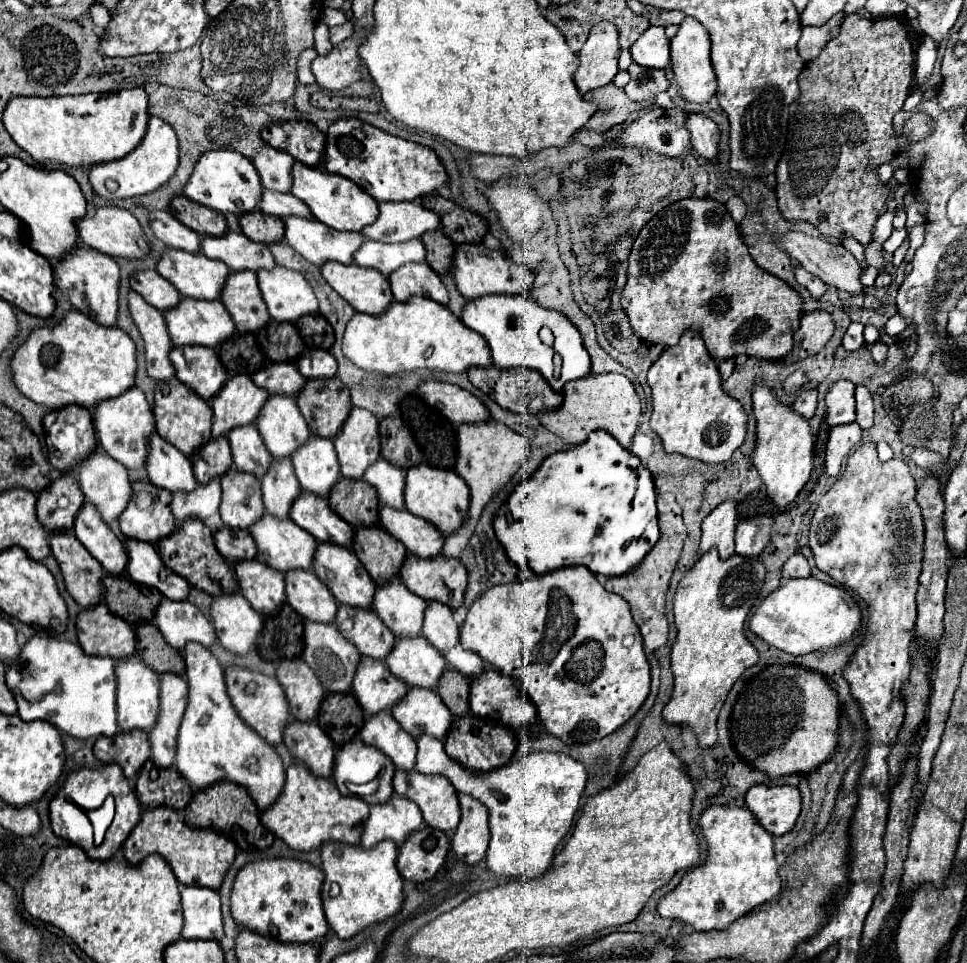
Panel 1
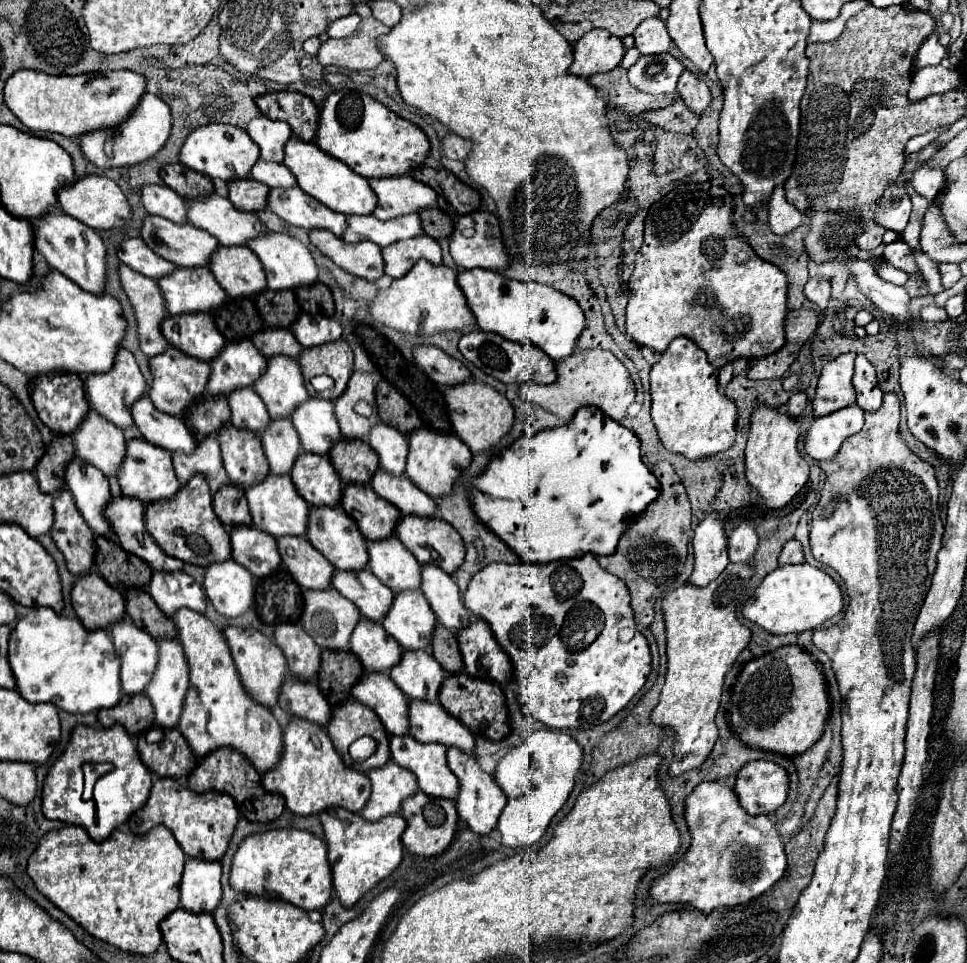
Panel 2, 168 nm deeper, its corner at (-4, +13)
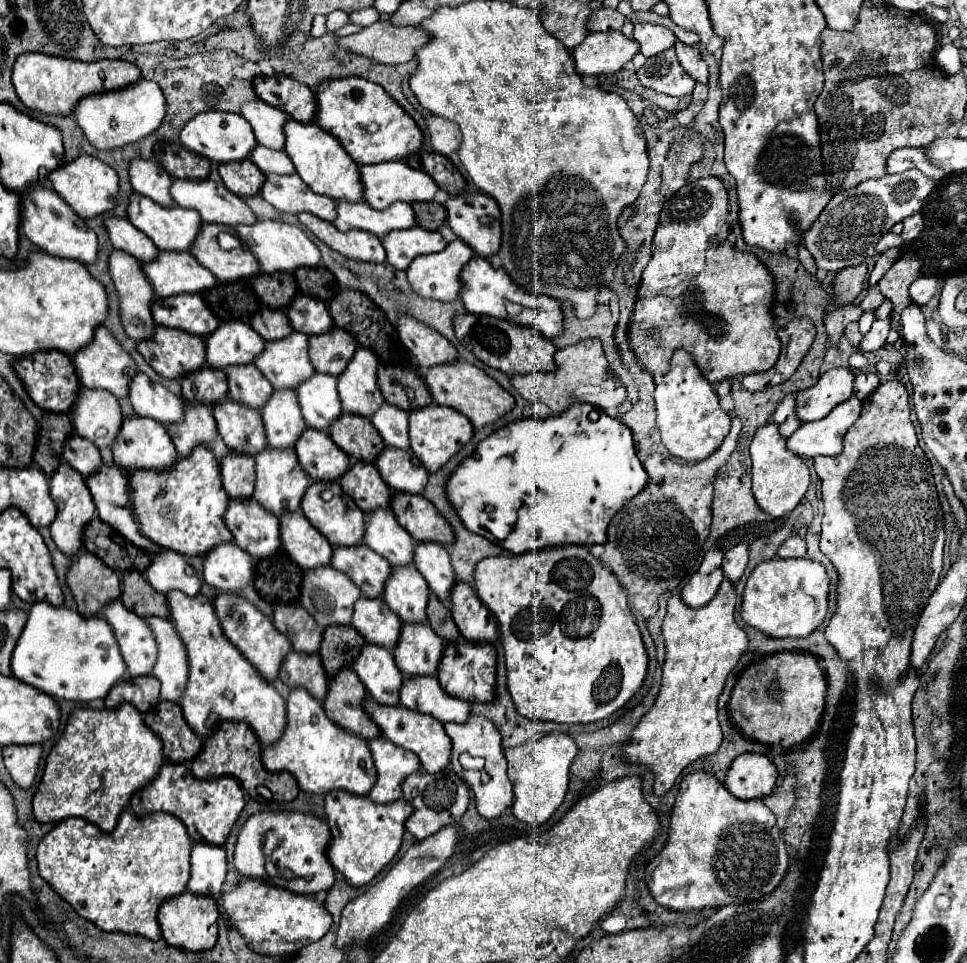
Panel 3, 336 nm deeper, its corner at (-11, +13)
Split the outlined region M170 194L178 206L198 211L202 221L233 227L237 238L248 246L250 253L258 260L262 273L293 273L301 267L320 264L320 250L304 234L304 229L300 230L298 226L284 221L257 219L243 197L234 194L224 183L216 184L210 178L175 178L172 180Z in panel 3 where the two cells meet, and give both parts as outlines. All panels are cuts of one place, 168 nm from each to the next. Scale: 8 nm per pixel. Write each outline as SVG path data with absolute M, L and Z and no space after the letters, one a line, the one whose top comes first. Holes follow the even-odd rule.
M175 178L172 180L170 194L173 202L186 209L198 211L202 221L208 223L220 223L225 226L233 227L237 224L249 225L257 222L257 218L251 208L240 197L223 184L216 184L210 178L206 179L185 179Z
M257 219L249 225L233 226L234 234L242 244L246 244L250 253L256 257L260 270L265 274L293 273L301 267L313 267L320 264L320 250L304 234L304 229L284 221Z

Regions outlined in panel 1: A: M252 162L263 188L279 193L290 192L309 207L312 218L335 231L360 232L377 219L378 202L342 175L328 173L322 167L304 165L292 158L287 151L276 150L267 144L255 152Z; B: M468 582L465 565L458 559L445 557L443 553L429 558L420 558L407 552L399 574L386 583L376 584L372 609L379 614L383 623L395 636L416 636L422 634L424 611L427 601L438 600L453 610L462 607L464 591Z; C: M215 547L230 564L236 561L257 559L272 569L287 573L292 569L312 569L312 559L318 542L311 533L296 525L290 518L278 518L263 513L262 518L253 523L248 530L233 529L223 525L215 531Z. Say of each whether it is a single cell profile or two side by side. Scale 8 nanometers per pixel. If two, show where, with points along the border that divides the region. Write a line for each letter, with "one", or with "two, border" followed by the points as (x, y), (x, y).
A: two, border (295, 159), (290, 167), (290, 191)
B: two, border (399, 574), (398, 576), (404, 584), (426, 601)
C: two, border (248, 529), (256, 546), (256, 558)

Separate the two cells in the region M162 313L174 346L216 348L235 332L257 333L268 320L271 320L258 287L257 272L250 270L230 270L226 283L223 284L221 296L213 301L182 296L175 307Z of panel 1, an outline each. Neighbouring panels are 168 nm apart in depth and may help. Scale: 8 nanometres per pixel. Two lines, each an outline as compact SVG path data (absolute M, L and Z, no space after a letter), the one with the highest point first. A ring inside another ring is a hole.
M230 270L218 299L231 315L236 332L257 333L264 324L268 323L268 320L271 320L258 287L255 271Z
M181 297L179 303L171 309L162 311L167 324L167 330L174 346L205 346L216 348L224 340L229 339L236 332L235 323L218 298L213 301Z

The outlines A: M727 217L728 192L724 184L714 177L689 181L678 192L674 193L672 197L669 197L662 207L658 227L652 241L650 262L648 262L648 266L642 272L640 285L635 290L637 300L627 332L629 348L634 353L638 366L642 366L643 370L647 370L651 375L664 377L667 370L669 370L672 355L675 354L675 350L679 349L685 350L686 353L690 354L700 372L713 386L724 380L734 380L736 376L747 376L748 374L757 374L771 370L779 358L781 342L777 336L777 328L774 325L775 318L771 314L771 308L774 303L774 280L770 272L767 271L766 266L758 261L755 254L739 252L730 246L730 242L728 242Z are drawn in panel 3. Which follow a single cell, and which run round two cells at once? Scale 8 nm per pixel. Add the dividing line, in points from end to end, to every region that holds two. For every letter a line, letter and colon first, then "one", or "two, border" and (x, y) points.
A: one

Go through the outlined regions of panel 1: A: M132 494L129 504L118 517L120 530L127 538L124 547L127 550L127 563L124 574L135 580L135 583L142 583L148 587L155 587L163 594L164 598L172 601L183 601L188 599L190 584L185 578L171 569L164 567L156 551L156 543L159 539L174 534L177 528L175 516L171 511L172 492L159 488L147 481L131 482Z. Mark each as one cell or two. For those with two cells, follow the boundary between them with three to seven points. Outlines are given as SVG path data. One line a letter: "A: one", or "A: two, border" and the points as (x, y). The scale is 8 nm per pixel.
A: two, border (127, 538), (138, 538), (154, 545)

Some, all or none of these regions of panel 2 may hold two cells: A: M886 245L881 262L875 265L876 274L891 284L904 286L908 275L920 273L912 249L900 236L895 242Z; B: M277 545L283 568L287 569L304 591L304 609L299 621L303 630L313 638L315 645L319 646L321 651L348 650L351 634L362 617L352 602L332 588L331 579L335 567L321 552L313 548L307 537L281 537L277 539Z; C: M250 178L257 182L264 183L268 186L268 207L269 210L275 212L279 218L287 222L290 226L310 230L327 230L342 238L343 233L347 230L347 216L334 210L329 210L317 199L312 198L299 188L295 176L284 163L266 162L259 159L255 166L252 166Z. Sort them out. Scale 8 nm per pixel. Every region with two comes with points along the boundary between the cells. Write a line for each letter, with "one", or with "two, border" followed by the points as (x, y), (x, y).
A: two, border (881, 262), (888, 262), (894, 267), (901, 269), (907, 275)
B: two, border (331, 588), (306, 589), (304, 591)
C: two, border (298, 185), (289, 188), (276, 187), (270, 189)

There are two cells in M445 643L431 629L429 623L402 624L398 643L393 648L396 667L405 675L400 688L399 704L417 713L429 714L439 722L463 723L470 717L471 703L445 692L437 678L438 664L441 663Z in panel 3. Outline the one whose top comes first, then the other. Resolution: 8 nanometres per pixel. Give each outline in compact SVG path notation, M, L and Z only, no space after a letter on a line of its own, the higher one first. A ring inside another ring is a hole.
M403 623L393 648L396 667L405 677L437 677L445 643L429 623Z
M405 677L400 688L399 704L417 713L429 714L439 722L463 723L471 714L471 703L445 692L437 677Z

